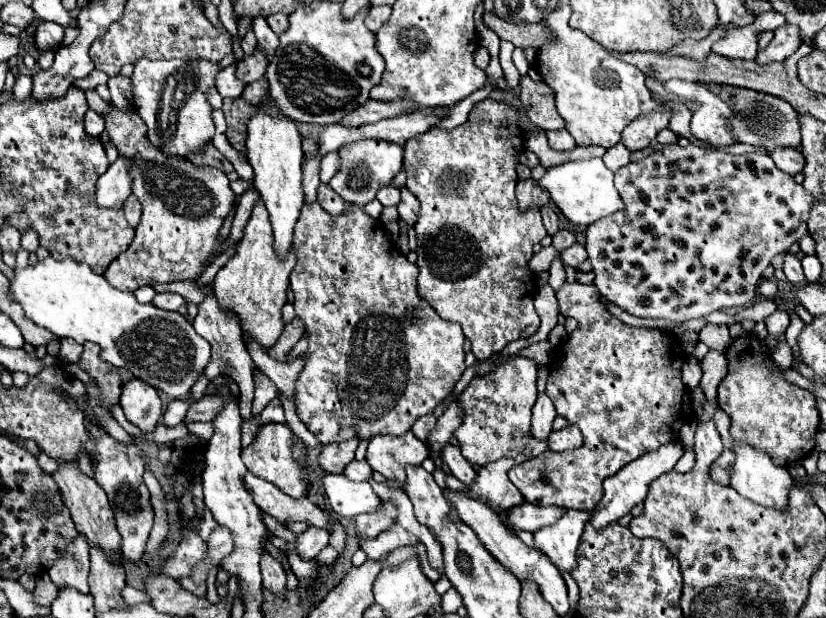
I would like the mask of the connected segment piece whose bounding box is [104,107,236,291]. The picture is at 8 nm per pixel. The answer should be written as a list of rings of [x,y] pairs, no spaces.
[[[136,109],[112,111],[104,117],[106,133],[118,147],[120,157],[132,161],[132,193],[142,203],[142,219],[130,247],[110,265],[104,277],[122,291],[134,291],[144,285],[198,281],[210,257],[222,253],[220,227],[224,217],[234,209],[236,195],[224,171],[196,167],[186,159],[168,157],[152,147],[146,137],[146,125]]]

